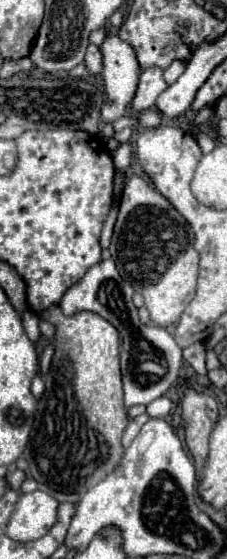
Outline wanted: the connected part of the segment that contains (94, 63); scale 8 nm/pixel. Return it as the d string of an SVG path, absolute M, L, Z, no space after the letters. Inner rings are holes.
M90 44L88 46L88 52L86 52L86 68L92 72L92 74L100 74L102 72L102 52L98 46Z

